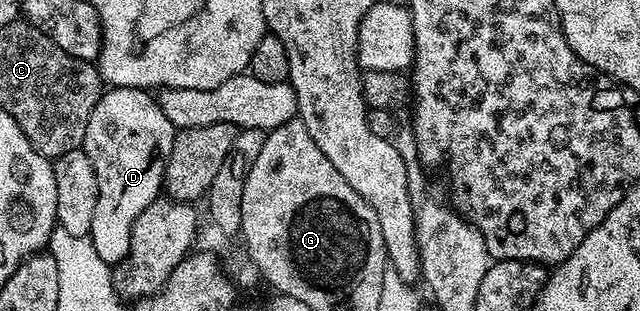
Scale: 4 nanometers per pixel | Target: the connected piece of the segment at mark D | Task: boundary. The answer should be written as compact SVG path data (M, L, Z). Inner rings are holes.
M112 87L104 90L93 105L81 149L93 161L93 173L97 173L97 210L89 238L101 261L114 265L129 253L137 217L163 191L163 174L176 130L159 108L156 96L141 87Z

